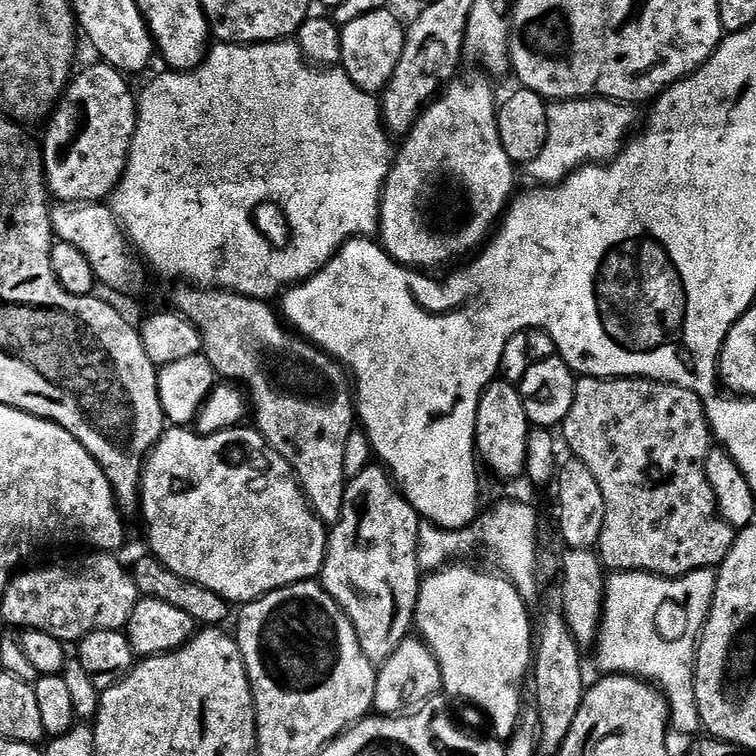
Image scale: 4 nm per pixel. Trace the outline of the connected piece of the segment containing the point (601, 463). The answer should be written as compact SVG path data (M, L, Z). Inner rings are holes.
M582 376L576 382L574 406L562 425L564 440L568 443L571 455L582 461L594 474L598 487L602 490L602 498L606 502L606 522L602 526L598 555L605 567L613 573L618 572L652 572L655 576L675 578L685 576L688 572L697 572L699 568L715 569L723 564L724 559L730 554L732 544L736 541L737 533L731 524L726 524L716 507L716 495L708 481L706 462L708 453L714 444L712 429L708 422L708 413L704 401L696 392L686 390L677 384L666 384L662 380L646 380L622 376L619 378L605 378L602 376Z

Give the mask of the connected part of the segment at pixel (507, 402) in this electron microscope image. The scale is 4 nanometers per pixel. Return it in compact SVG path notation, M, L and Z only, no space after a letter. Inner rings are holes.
M497 378L488 385L482 394L476 419L476 450L481 461L484 460L500 476L525 475L526 446L530 425L524 398L519 387L509 380Z

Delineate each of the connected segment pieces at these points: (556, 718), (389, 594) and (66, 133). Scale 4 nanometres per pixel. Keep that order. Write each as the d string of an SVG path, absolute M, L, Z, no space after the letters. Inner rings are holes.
M563 611L548 612L538 620L538 639L534 644L534 708L540 713L539 747L552 754L559 753L584 701L586 683L584 684L584 664L580 661L580 652L581 645L577 644Z
M375 467L362 469L347 485L340 520L328 537L322 583L350 618L366 658L381 666L414 628L422 583L418 562L422 517L412 509L388 469Z
M99 63L93 68L86 69L81 76L79 73L71 81L62 103L47 121L48 133L45 134L44 140L42 136L44 170L48 173L48 191L57 201L65 200L63 203L68 206L99 204L107 201L109 199L107 196L112 191L115 193L125 183L130 161L134 156L134 145L142 128L142 107L140 108L139 102L136 101L136 92L128 81L131 79L112 64Z

